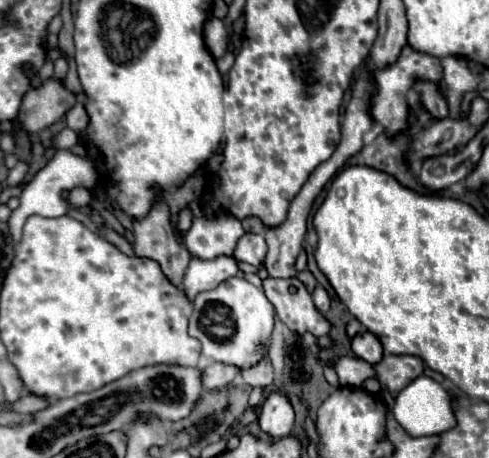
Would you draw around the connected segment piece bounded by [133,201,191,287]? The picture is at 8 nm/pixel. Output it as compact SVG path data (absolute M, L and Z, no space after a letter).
M165 201L157 203L143 221L133 221L135 255L157 261L163 275L179 287L191 255L175 239L169 225L169 207Z

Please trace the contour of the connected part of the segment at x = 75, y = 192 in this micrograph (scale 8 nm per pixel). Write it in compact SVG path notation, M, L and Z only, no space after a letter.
M83 187L71 189L71 193L69 193L69 197L67 197L67 203L69 203L71 209L87 207L87 205L91 205L91 191L89 191L89 189L83 189Z

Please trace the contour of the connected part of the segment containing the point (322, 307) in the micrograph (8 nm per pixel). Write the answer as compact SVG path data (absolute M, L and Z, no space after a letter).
M317 287L313 291L313 303L315 303L319 313L327 313L329 311L329 295L327 295L327 291L323 287Z

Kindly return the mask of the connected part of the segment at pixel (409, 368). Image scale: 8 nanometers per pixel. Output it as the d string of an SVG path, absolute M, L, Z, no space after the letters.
M385 353L381 363L375 365L377 379L389 393L399 393L413 379L423 375L423 359L415 355L391 355Z

